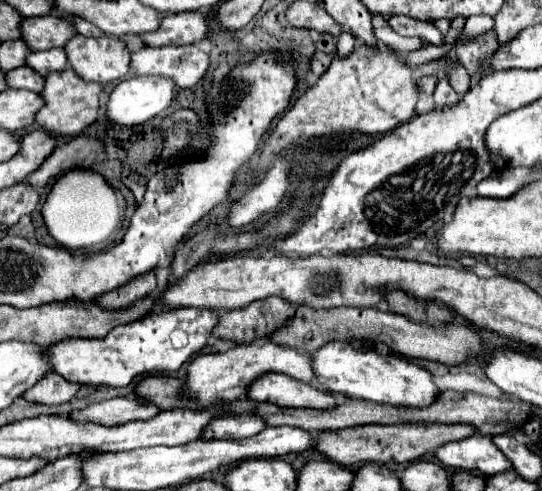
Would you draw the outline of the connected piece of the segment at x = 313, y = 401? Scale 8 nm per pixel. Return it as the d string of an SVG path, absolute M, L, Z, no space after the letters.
M268 374L250 386L248 398L258 402L272 402L286 408L336 408L338 400L326 392L320 392L300 380L292 380L284 374Z

